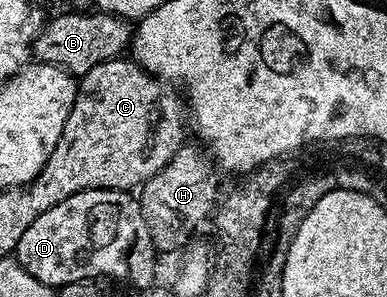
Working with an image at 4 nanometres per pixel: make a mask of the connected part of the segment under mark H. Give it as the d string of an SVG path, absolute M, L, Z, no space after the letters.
M185 143L176 152L174 159L162 167L162 171L155 173L138 189L142 217L149 228L150 239L154 239L154 247L161 254L172 253L175 249L183 250L193 240L192 232L207 217L209 220L213 216L218 205L217 170L209 154L199 144L196 145Z

